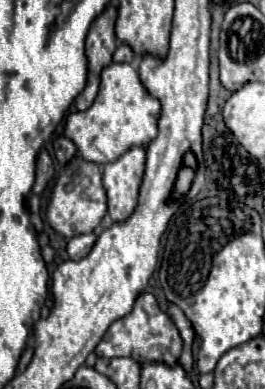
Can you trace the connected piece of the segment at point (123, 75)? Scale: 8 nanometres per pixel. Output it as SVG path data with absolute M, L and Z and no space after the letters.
M112 63L102 71L102 81L94 103L86 111L70 113L64 127L64 137L74 141L78 153L92 163L106 165L116 161L132 147L146 147L158 133L156 117L160 113L158 99L150 97L136 69L128 63Z

